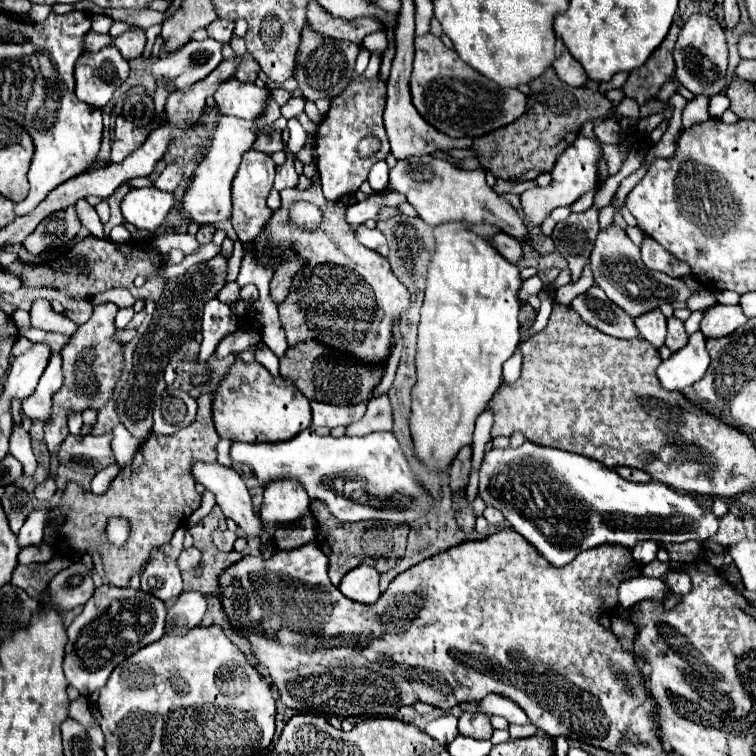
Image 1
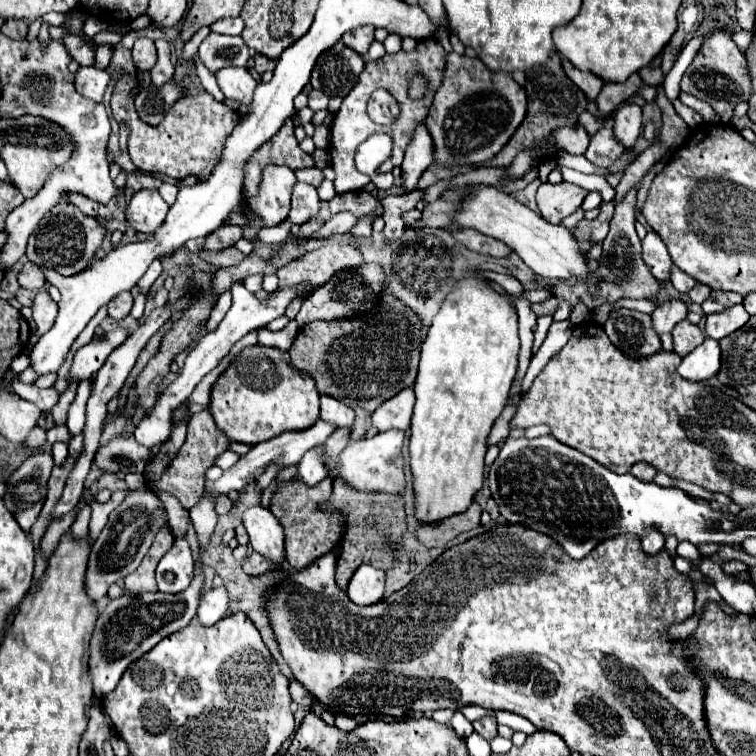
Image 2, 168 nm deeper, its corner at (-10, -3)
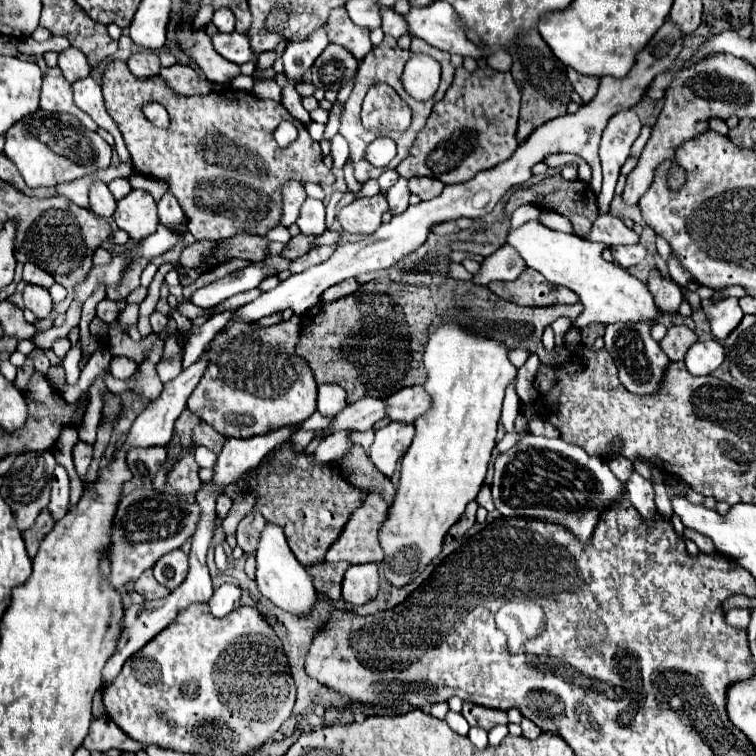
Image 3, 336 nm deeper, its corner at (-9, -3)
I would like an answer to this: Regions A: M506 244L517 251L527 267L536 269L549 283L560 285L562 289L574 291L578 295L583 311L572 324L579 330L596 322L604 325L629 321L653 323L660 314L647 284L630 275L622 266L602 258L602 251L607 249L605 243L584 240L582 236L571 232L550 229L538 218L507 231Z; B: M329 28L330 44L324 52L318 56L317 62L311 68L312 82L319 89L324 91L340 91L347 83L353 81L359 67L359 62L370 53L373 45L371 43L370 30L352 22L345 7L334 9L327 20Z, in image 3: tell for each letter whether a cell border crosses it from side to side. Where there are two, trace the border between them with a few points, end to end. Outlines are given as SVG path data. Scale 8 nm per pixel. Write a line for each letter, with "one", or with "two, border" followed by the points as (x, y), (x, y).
A: one
B: two, border (330, 44), (334, 42), (343, 46), (358, 62)

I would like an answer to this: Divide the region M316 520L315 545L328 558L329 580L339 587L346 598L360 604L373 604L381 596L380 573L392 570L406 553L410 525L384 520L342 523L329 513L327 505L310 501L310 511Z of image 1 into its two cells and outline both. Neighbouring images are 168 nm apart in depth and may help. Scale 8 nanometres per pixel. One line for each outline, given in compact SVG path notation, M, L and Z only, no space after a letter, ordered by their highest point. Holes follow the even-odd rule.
M319 500L310 501L309 513L316 520L314 543L328 558L329 580L335 587L338 587L347 572L361 564L384 573L392 570L406 553L410 529L407 523L395 524L384 520L342 523L329 513L327 505Z
M361 564L345 574L338 584L346 598L360 604L373 604L381 596L380 572L375 568Z

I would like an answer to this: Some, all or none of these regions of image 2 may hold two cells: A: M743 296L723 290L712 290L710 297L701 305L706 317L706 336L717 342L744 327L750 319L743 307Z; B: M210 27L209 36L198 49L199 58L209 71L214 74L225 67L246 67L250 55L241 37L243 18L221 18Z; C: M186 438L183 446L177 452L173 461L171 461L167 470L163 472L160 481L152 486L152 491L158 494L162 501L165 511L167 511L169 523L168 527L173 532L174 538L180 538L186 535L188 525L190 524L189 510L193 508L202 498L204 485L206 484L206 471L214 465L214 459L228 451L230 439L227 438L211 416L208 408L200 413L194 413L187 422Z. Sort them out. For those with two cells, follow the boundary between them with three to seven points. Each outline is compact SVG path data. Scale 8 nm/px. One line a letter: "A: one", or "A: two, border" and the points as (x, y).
A: two, border (741, 304), (732, 304), (725, 310), (711, 312), (707, 315)
B: two, border (211, 32), (226, 34), (240, 36)
C: two, border (156, 492), (159, 490), (169, 492), (188, 510)

